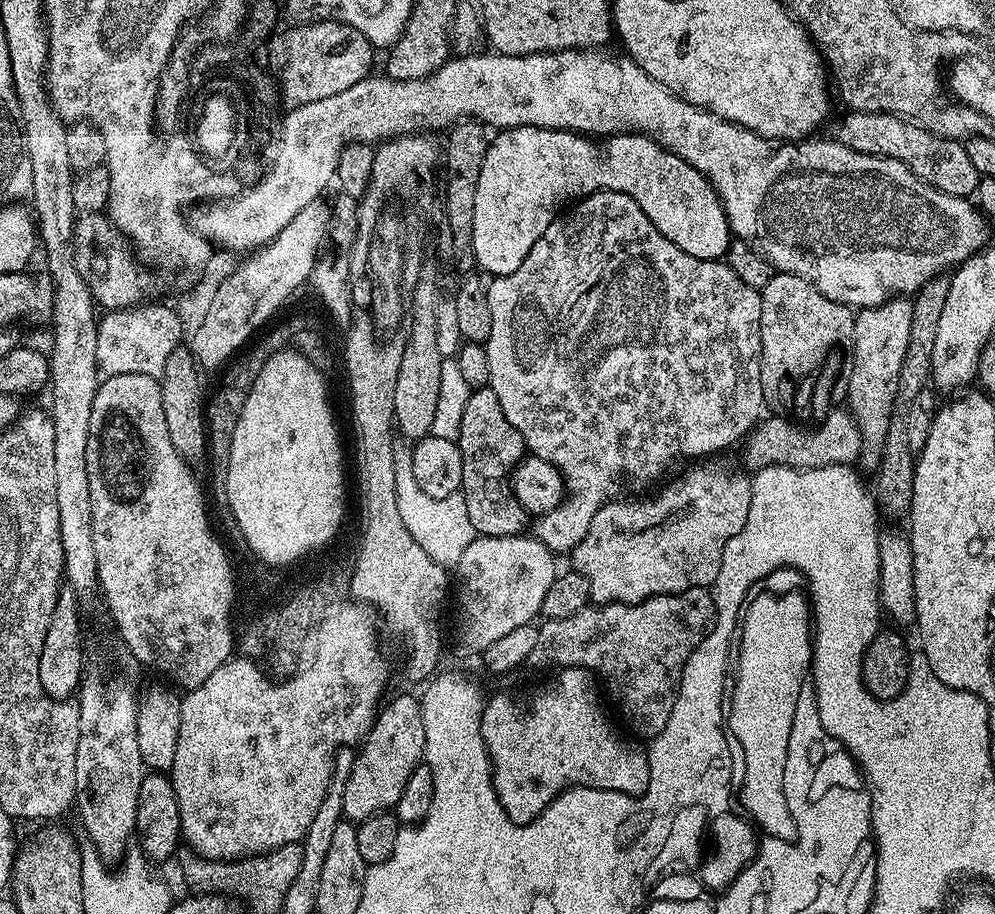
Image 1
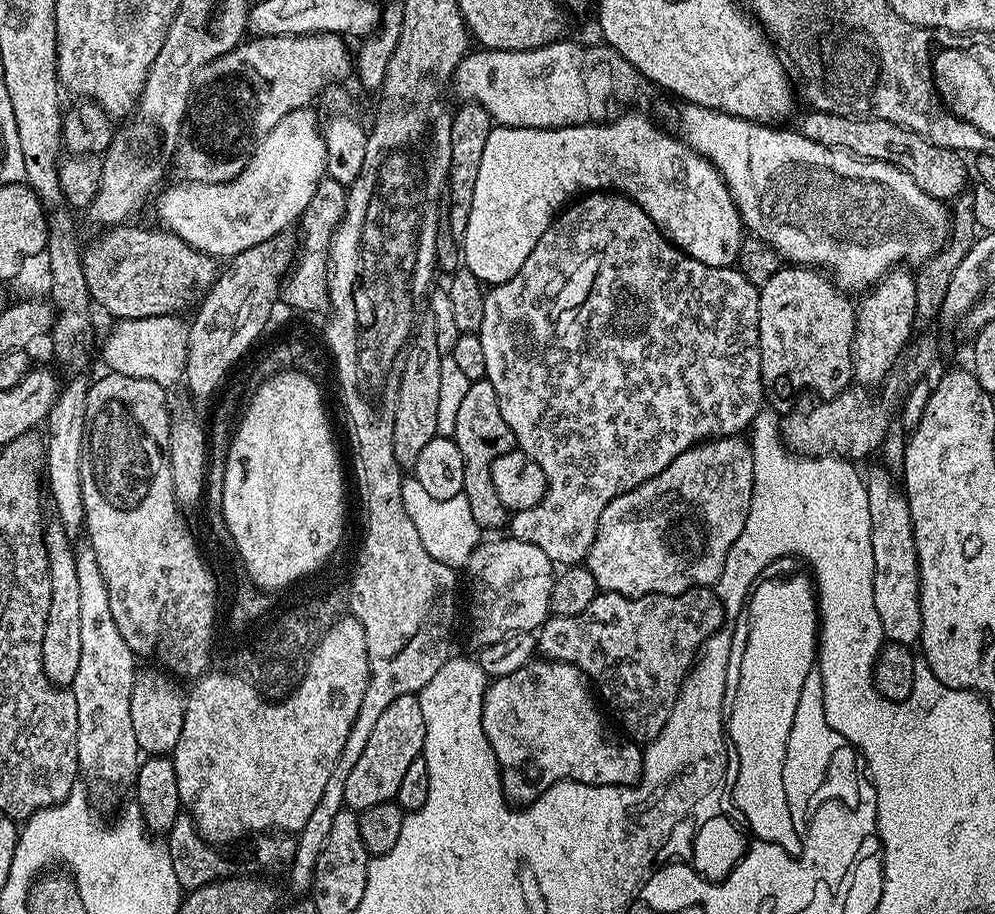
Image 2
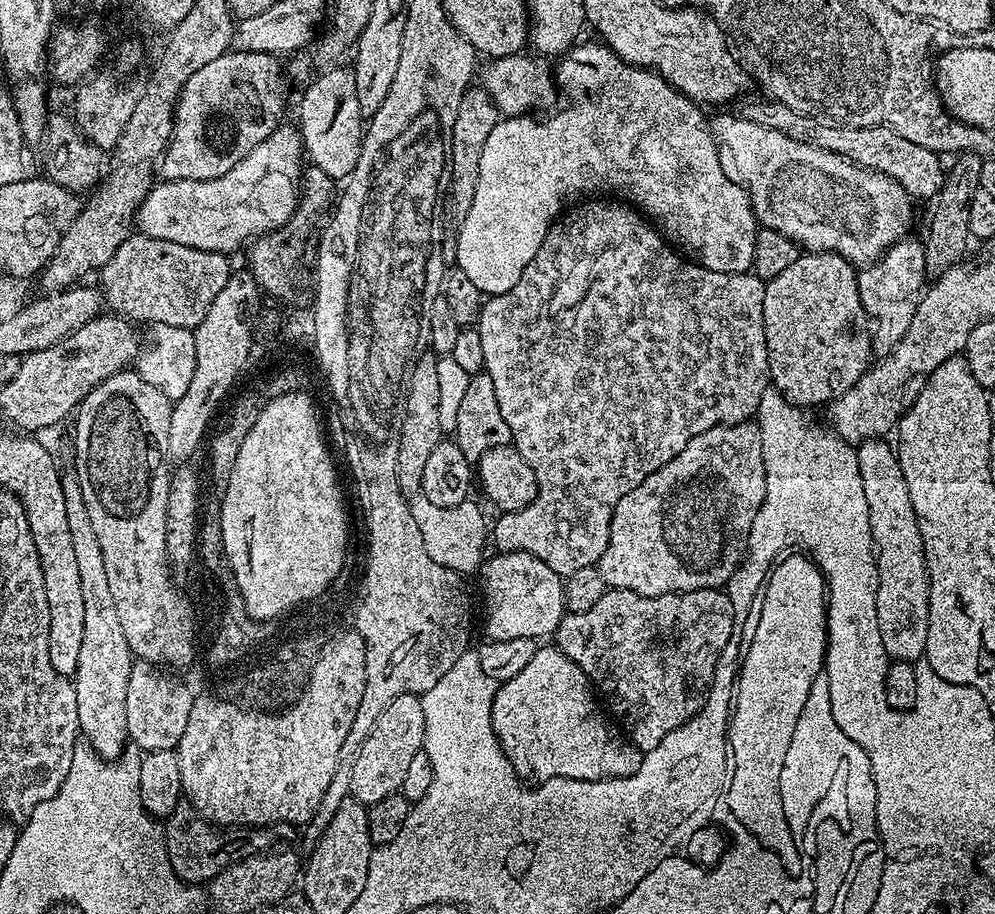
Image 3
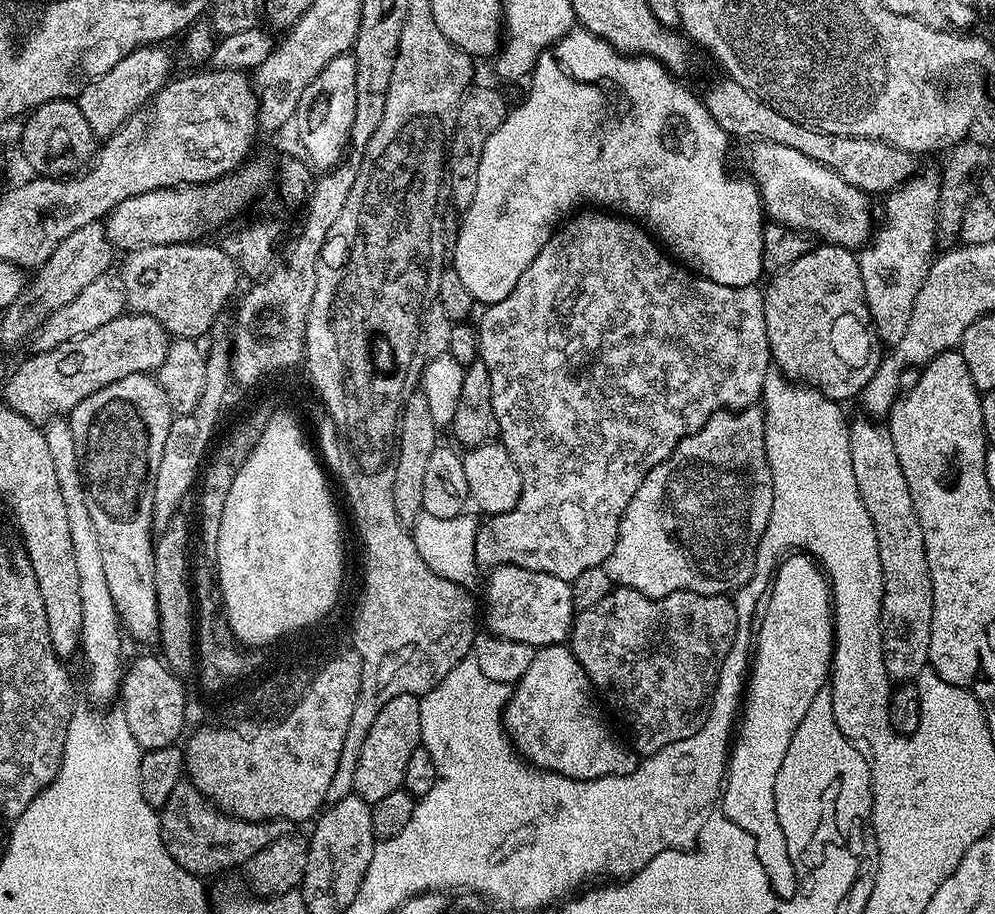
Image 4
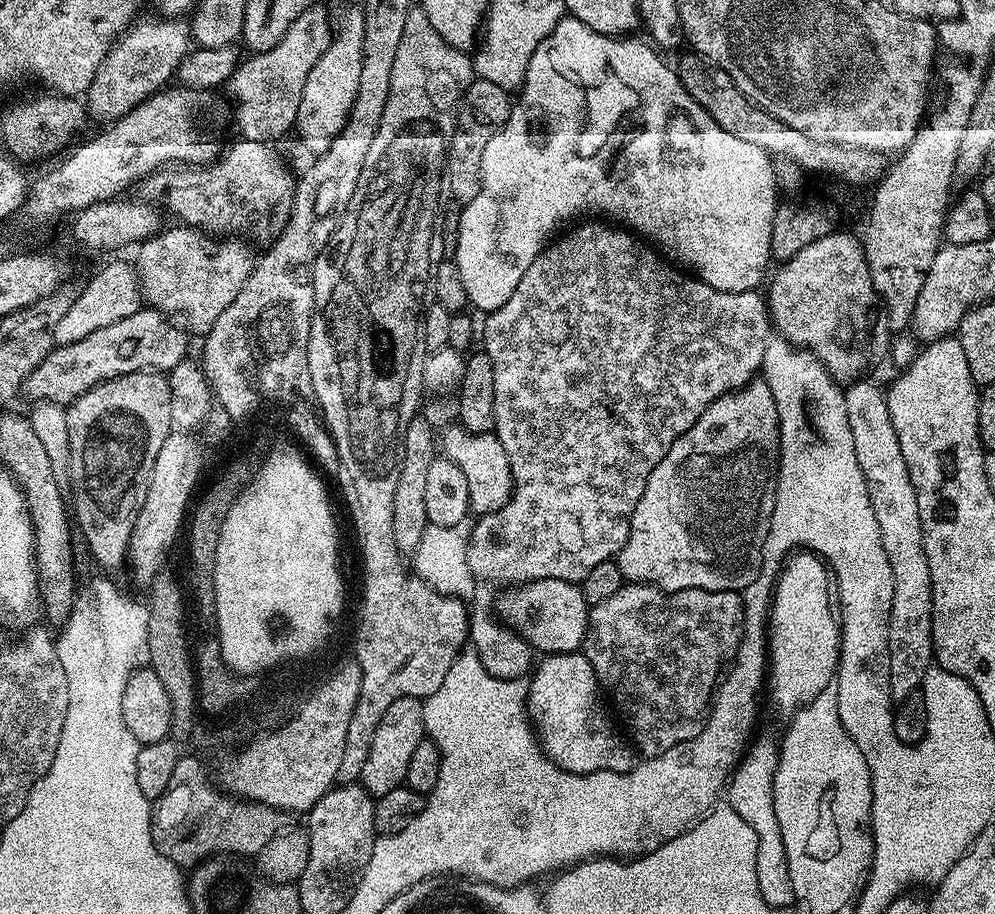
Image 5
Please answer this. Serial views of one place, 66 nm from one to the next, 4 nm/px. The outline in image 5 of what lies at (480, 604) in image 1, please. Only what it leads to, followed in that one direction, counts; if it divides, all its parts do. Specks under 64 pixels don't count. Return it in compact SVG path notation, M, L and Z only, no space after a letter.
M556 576L531 580L528 584L501 591L496 604L500 619L516 629L540 654L577 651L584 642L589 607L579 583L559 580Z

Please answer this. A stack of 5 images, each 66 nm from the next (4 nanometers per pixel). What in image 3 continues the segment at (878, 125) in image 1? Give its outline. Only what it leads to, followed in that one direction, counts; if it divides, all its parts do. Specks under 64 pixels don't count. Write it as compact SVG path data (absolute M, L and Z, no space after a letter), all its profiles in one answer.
M759 98L752 100L749 104L744 104L738 109L738 115L743 120L758 122L758 126L766 126L770 130L778 130L778 134L786 134L786 138L794 138L798 142L806 142L810 146L818 146L822 150L830 150L834 154L844 156L851 160L853 164L860 165L861 168L868 168L872 172L881 172L894 182L898 182L908 191L909 196L919 198L921 196L925 202L931 201L940 193L940 188L944 185L946 177L946 164L943 164L941 153L926 150L926 146L918 146L918 142L910 142L910 138L902 138L893 128L851 128L845 124L834 124L825 122L818 116L807 116L801 112L790 110L790 106L782 106L777 100Z

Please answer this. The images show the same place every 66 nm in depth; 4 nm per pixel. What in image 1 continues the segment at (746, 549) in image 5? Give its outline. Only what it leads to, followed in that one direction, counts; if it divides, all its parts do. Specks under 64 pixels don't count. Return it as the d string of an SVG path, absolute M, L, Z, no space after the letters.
M696 462L689 472L672 480L657 496L645 500L613 499L604 504L594 522L586 530L582 542L570 553L571 567L590 582L591 603L637 604L651 596L669 596L675 592L685 592L691 588L708 588L718 578L722 566L722 554L726 542L742 526L746 526L746 514L750 514L750 494L752 482L747 471L728 473L720 464Z

